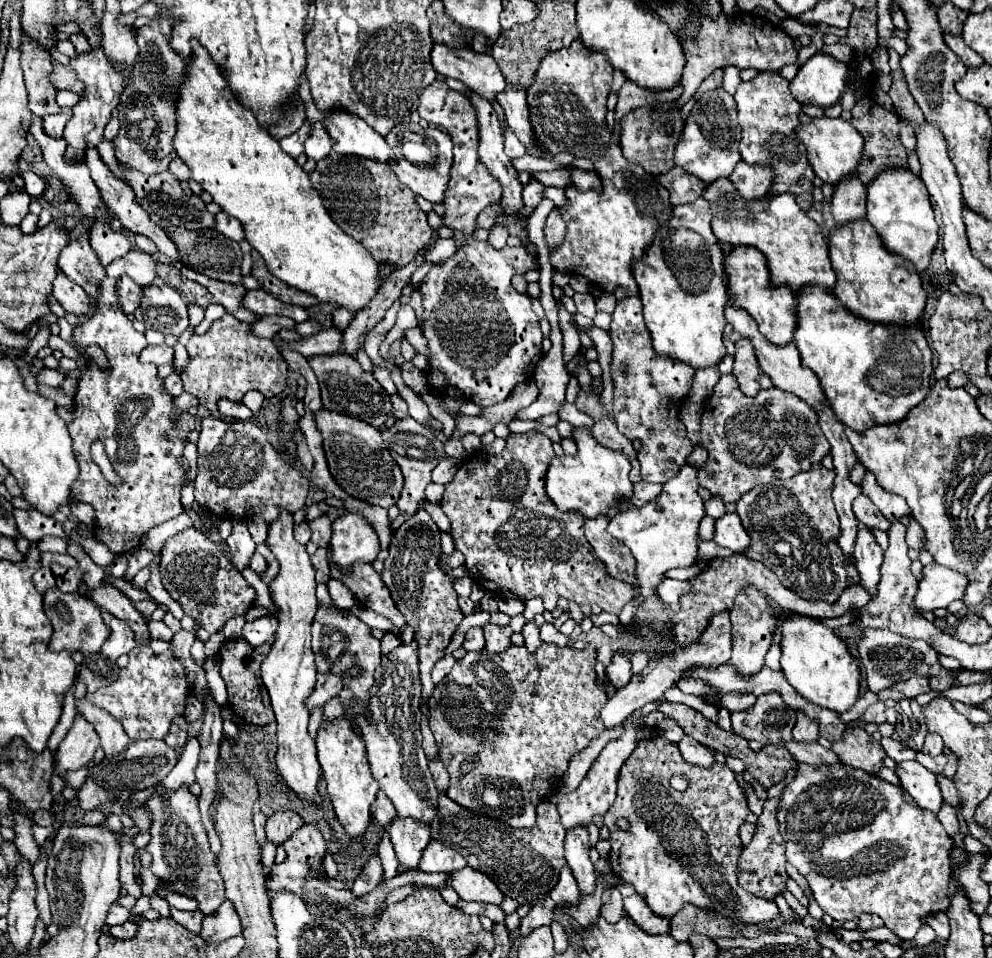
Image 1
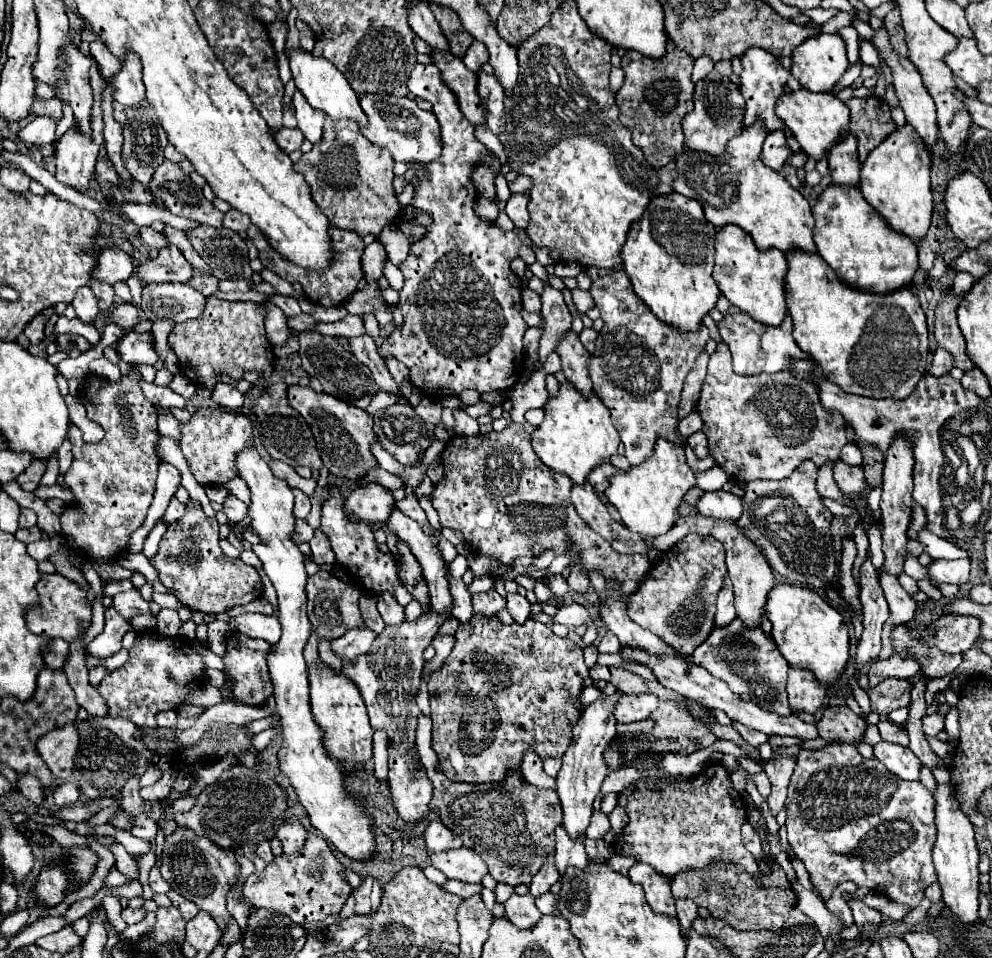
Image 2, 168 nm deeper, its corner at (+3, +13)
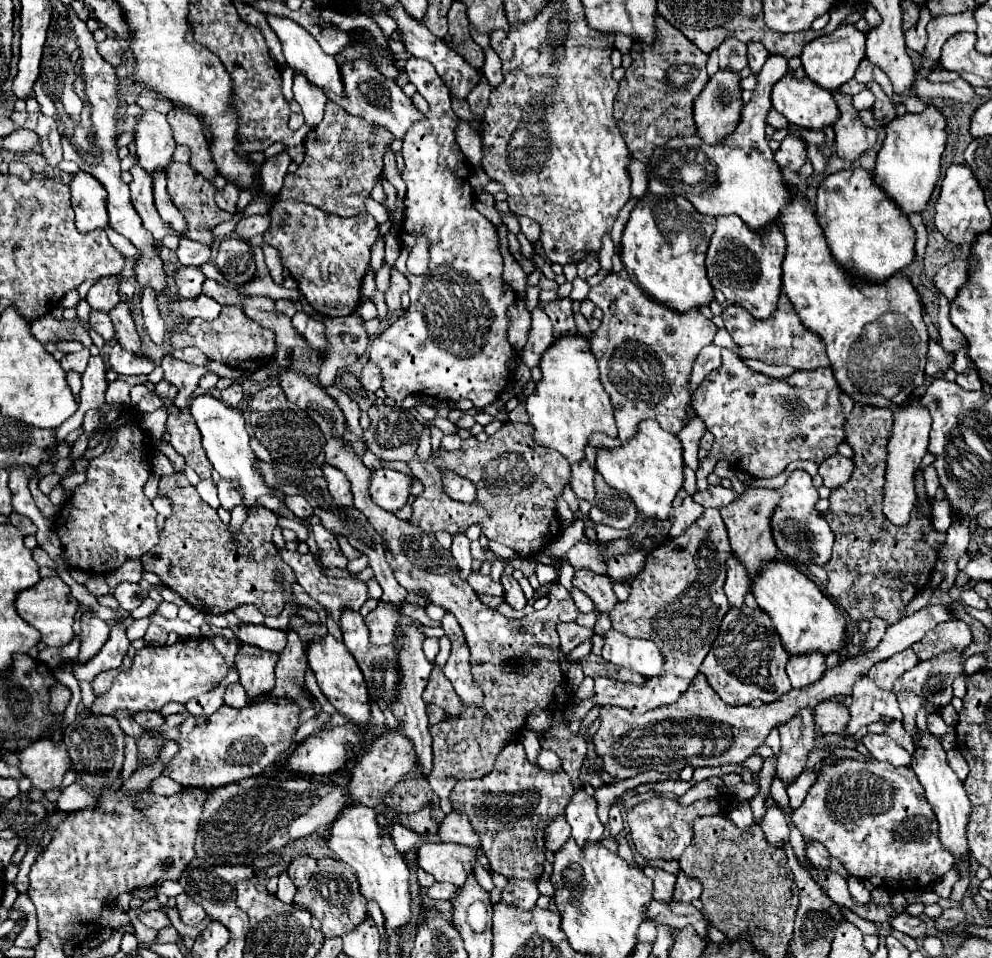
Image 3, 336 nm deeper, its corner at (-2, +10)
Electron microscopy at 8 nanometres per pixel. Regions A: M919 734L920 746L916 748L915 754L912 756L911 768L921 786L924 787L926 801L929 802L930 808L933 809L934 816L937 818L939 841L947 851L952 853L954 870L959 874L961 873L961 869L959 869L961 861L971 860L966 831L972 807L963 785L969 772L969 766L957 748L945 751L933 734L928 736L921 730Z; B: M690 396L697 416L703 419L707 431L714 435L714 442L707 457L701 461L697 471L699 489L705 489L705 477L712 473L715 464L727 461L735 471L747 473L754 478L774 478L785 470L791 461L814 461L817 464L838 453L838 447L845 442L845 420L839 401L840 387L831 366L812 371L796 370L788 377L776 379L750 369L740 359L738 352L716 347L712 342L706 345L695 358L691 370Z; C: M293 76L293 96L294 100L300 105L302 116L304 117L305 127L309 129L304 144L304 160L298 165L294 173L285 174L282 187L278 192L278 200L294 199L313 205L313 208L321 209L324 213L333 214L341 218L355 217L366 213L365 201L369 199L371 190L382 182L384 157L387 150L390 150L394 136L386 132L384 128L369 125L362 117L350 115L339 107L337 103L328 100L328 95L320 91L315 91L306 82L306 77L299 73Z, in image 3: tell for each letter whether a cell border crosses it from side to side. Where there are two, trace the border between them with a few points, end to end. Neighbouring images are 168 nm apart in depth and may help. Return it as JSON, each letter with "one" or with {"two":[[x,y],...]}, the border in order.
{"A":{"two":[[946,751],[945,757],[948,765],[962,782]]},"B":{"two":[[722,348],[721,363],[700,383],[693,396]]},"C":{"two":[[328,100],[324,104],[320,123],[314,128],[309,129]]}}

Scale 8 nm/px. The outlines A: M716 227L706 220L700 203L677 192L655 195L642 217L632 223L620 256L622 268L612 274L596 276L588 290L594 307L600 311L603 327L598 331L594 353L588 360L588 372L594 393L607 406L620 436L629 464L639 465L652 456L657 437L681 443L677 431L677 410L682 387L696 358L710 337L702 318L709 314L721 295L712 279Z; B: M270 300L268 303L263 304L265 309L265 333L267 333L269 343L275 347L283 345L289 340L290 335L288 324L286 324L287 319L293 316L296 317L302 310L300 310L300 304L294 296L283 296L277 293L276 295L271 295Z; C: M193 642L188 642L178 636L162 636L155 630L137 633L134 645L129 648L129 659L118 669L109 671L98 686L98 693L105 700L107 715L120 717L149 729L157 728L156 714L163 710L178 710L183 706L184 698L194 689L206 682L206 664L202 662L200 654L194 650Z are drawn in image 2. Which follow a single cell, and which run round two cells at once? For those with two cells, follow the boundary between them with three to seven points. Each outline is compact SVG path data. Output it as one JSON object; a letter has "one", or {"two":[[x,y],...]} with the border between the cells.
{"A":{"two":[[623,268],[631,289],[658,318],[681,330],[694,330],[701,322]]},"B":{"two":[[270,303],[277,305],[286,319]]},"C":"one"}

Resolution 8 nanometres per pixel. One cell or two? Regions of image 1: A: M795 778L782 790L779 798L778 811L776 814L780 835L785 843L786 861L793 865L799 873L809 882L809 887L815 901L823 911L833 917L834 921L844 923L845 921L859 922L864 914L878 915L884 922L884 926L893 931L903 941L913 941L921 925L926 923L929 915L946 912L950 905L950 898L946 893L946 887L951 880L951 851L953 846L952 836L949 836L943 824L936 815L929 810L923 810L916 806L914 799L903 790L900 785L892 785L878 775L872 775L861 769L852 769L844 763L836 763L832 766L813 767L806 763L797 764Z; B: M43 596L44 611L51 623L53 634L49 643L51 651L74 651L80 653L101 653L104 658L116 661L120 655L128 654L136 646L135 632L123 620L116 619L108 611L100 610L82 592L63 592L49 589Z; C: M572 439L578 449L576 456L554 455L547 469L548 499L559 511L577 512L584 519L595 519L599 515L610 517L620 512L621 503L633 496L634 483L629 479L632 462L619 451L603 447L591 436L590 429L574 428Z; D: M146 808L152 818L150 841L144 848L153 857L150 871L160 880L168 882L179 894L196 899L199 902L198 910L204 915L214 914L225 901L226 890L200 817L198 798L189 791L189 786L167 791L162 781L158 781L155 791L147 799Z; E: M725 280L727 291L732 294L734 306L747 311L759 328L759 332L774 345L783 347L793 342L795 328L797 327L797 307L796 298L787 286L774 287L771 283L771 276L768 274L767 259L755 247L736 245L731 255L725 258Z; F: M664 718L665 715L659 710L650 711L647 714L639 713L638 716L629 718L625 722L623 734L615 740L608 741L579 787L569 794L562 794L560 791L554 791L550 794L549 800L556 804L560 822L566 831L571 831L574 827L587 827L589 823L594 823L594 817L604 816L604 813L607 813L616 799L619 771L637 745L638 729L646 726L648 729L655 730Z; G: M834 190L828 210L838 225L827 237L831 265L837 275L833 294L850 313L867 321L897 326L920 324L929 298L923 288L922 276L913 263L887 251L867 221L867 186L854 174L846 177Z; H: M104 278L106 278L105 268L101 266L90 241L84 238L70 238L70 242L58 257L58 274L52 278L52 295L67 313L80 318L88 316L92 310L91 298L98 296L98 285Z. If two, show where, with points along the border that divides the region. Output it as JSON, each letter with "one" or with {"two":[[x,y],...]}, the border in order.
{"A":"one","B":{"two":[[100,610],[99,613],[102,621],[110,630],[110,635],[103,643],[100,652]]},"C":"one","D":"one","E":"one","F":"one","G":{"two":[[865,218],[858,218],[842,225],[837,225]]},"H":{"two":[[58,270],[60,269],[76,282],[90,298]]}}

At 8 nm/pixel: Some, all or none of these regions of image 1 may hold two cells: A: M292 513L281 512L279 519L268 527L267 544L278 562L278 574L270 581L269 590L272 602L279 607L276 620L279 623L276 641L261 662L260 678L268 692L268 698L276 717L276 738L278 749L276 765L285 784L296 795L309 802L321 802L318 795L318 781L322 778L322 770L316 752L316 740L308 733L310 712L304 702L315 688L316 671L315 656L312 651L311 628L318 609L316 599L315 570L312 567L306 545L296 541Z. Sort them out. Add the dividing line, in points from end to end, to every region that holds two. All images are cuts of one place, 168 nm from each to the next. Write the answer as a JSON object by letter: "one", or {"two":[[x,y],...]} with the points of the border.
{"A":"one"}

